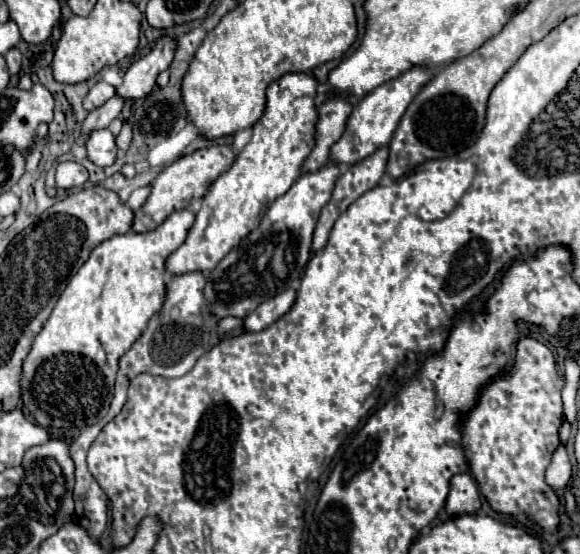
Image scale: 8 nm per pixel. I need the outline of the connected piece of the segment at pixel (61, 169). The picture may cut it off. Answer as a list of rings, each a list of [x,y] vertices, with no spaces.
[[[60,162],[56,168],[56,186],[58,188],[76,188],[86,184],[88,172],[78,162]]]

